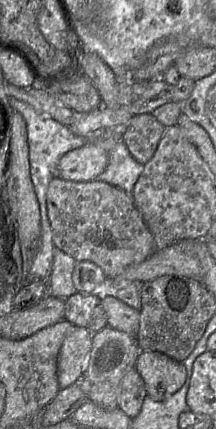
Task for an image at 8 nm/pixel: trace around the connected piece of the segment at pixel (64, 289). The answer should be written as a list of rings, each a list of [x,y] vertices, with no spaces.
[[[54,245],[52,270],[49,277],[49,294],[67,299],[77,293],[72,281],[76,260]]]

